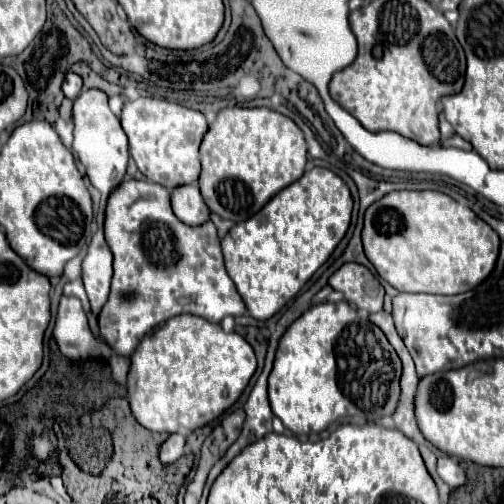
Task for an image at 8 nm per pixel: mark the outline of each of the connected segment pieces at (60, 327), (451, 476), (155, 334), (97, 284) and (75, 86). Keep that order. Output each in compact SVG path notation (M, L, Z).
M61 297L53 337L59 345L59 351L69 359L105 357L109 353L109 347L91 335L81 301L75 297Z
M439 457L437 459L437 473L449 487L459 487L467 481L465 471L459 467L459 461L453 457Z
M195 315L173 317L147 331L131 355L127 373L131 413L147 431L185 435L229 409L247 387L255 367L255 353L241 335L225 333L219 325Z
M101 229L95 233L87 255L83 259L83 283L85 283L85 291L91 303L91 311L97 315L101 311L101 307L105 305L105 301L109 299L109 283L111 283L111 251L105 243L105 237L101 233Z
M69 71L65 75L65 81L63 81L63 93L65 93L65 97L67 99L75 99L79 95L79 91L81 91L81 85L83 85L81 77L77 73Z

